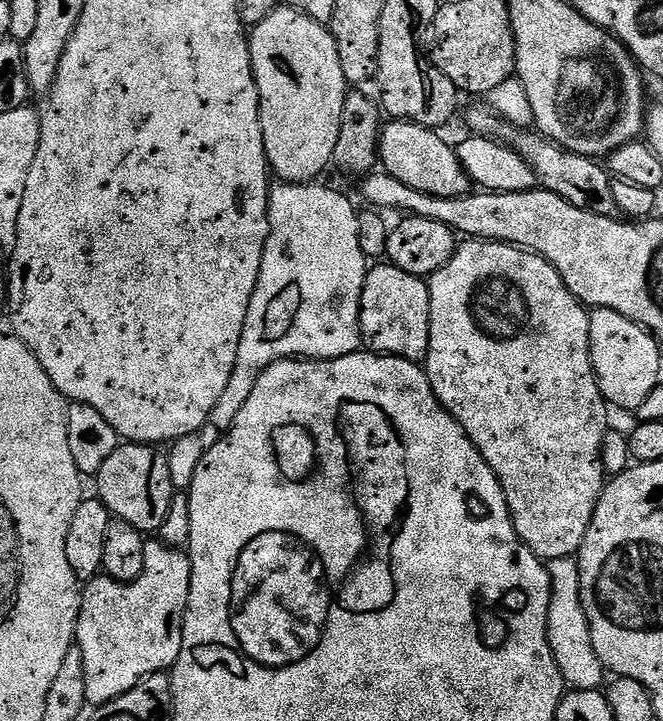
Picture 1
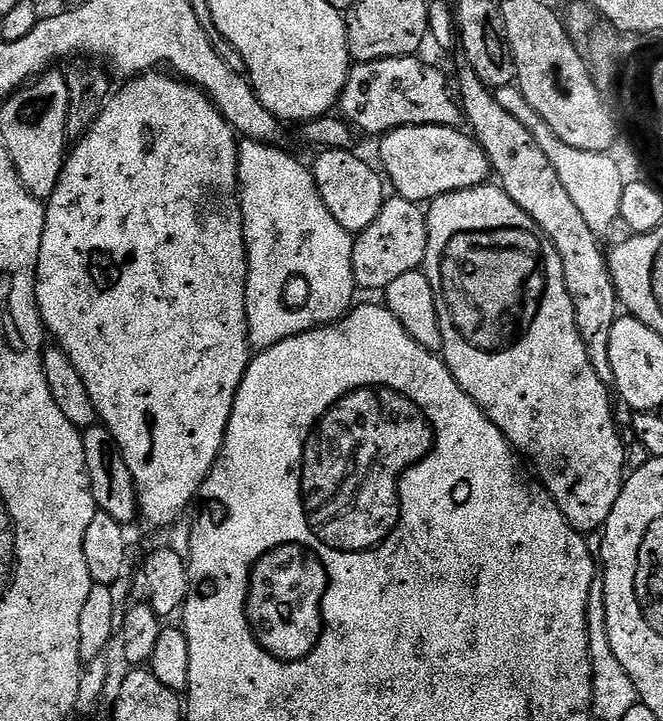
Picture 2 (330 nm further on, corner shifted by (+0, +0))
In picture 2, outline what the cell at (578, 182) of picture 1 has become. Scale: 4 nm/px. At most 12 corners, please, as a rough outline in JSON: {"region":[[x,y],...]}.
{"region":[[419,55],[353,63],[338,112],[375,138],[457,127],[457,97]]}

